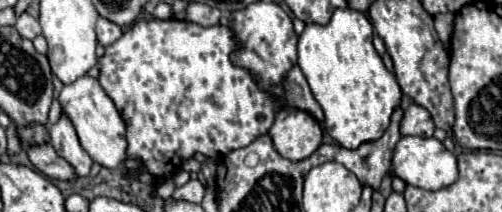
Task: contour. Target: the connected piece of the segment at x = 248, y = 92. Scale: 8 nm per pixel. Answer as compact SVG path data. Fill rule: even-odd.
M141 18L141 20L135 20L135 24L131 24L123 36L109 44L105 48L105 54L99 58L99 84L101 88L107 92L107 96L115 102L125 126L127 126L127 158L129 160L139 160L139 170L141 172L147 172L149 176L153 176L155 182L163 182L167 180L173 172L179 172L181 170L181 164L183 160L189 160L193 158L195 154L203 154L203 156L209 156L209 158L223 158L227 156L227 152L233 152L233 150L239 150L247 144L251 144L257 136L263 136L269 132L273 120L275 120L275 96L263 88L259 88L259 82L255 80L255 74L247 72L247 68L243 66L235 66L233 60L231 60L231 54L235 52L235 48L239 50L239 40L235 36L235 30L229 28L229 26L221 26L221 24L215 24L215 26L199 26L195 22L187 22L187 20L175 20L175 18L169 18L169 20L159 20L159 18Z

